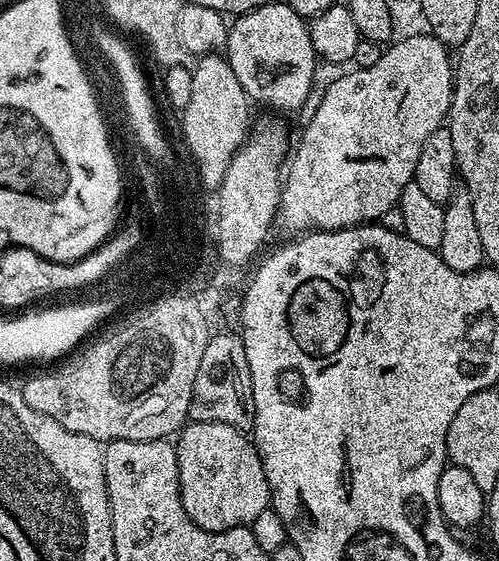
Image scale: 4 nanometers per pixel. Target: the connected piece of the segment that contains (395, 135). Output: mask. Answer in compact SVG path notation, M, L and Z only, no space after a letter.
M424 34L390 43L375 66L354 67L346 71L349 80L338 75L337 88L326 87L322 91L321 101L309 125L301 132L297 149L296 144L292 149L283 176L276 227L293 232L289 234L314 230L330 232L354 228L357 224L372 224L385 218L381 216L389 211L392 213L398 207L401 191L412 181L423 142L427 142L434 130L446 123L453 97L454 71L451 52L446 44L436 40L432 34Z

